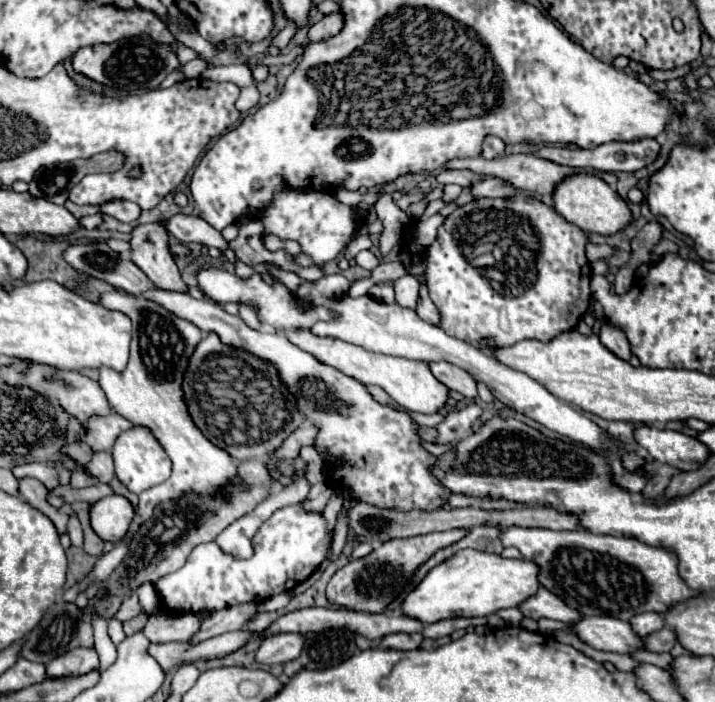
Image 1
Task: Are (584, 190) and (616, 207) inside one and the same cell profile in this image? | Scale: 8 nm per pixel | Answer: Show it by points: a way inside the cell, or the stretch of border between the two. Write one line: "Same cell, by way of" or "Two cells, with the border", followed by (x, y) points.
Same cell, by way of (599, 198)

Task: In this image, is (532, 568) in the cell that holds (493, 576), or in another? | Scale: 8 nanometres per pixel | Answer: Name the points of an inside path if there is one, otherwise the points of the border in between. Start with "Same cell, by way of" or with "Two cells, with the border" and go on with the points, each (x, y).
Same cell, by way of (512, 567)

